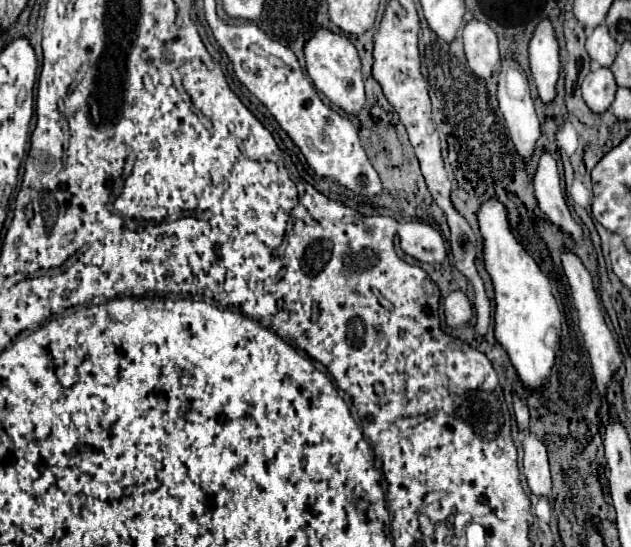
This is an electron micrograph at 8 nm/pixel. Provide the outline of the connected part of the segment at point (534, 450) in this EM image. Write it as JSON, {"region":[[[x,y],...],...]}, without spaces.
{"region":[[[528,433],[522,441],[524,449],[524,475],[528,481],[528,487],[534,495],[550,495],[552,493],[552,477],[548,467],[548,455],[544,443],[534,435]]]}

